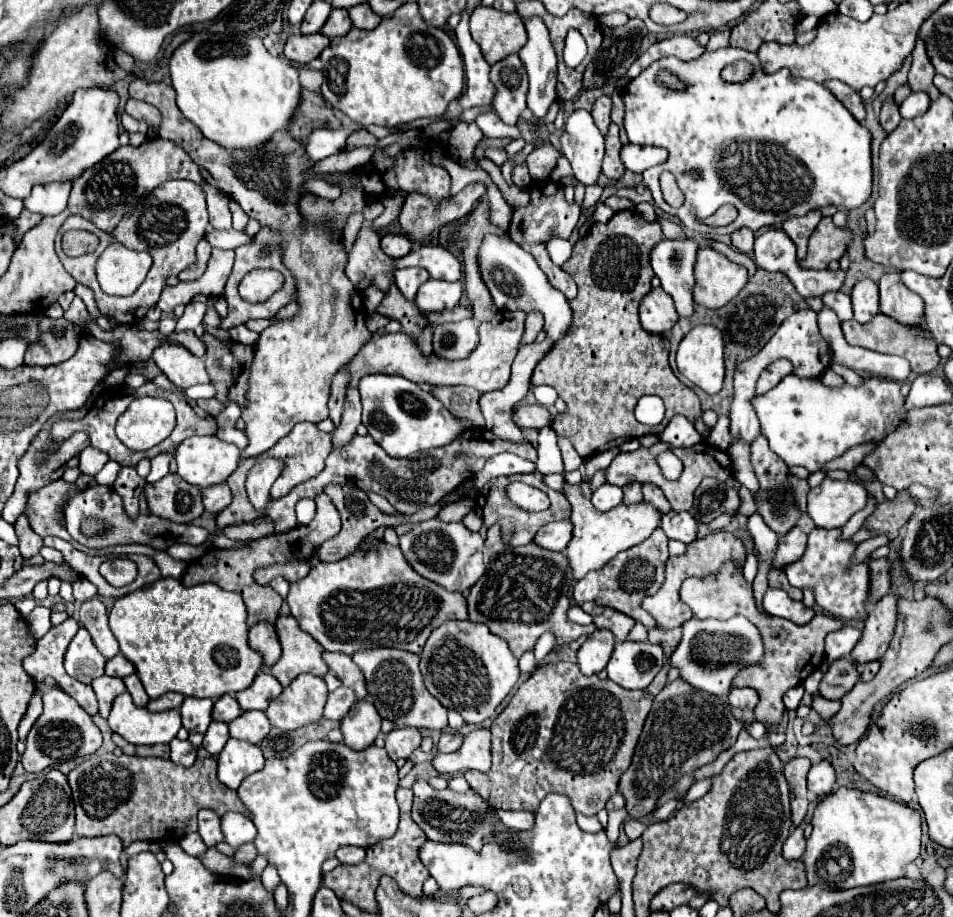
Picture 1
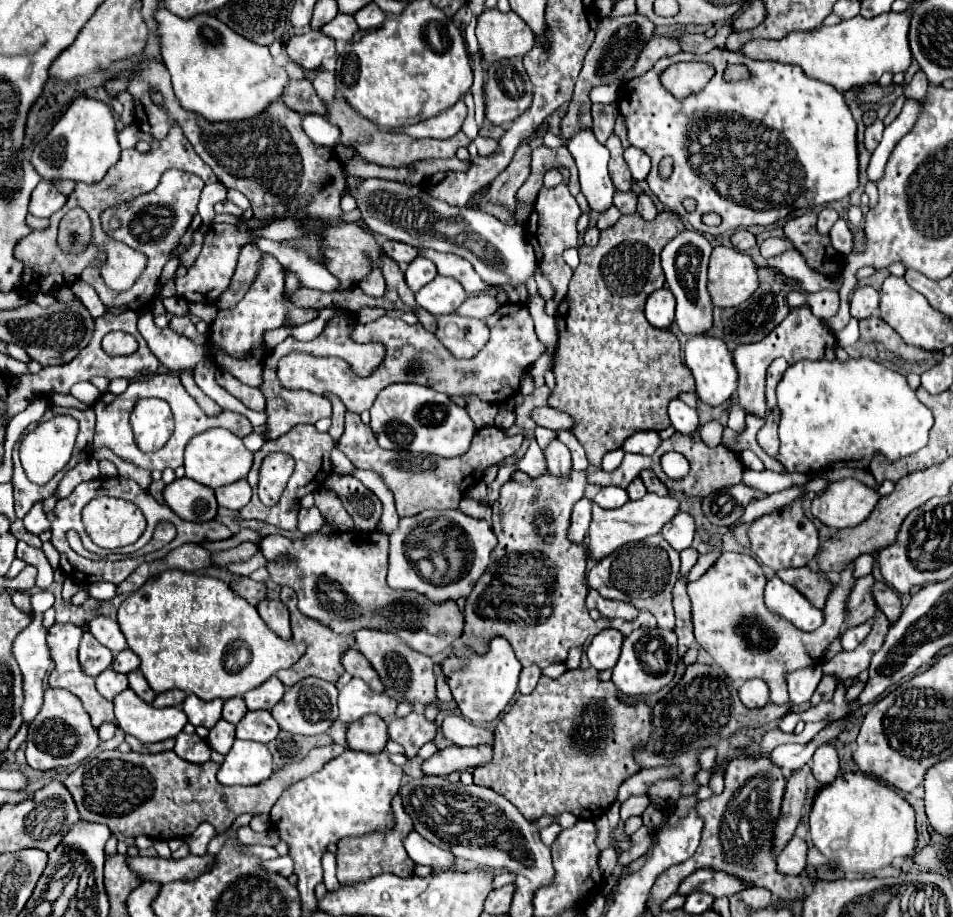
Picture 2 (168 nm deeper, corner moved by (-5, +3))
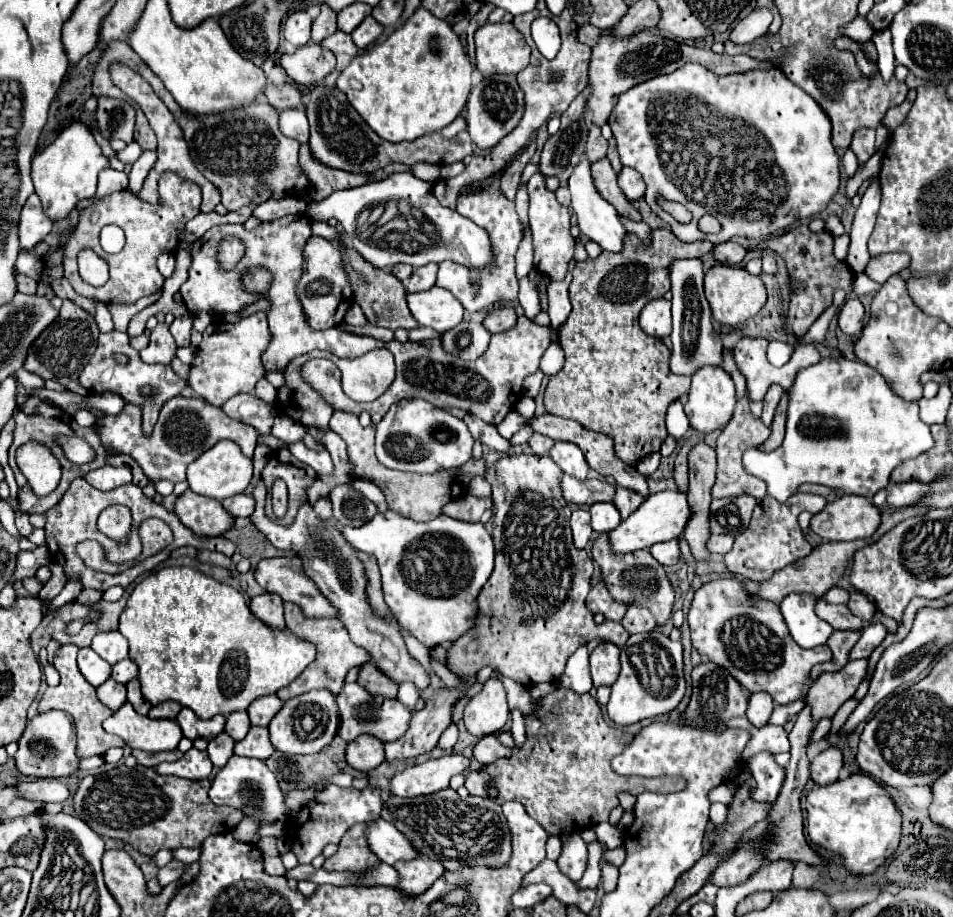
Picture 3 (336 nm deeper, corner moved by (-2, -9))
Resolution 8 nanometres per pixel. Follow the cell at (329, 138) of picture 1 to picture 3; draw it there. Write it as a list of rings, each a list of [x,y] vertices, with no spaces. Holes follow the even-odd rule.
[[[283,109],[279,111],[279,129],[285,137],[293,137],[299,143],[309,141],[309,123],[303,109]]]

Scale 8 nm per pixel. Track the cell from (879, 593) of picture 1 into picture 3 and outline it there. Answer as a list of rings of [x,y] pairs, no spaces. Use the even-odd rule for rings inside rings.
[[[835,631],[827,641],[827,647],[831,649],[833,659],[831,659],[831,663],[815,665],[815,669],[811,669],[811,679],[815,681],[815,679],[819,679],[821,673],[843,669],[849,661],[849,651],[859,641],[859,637],[861,637],[861,631]]]

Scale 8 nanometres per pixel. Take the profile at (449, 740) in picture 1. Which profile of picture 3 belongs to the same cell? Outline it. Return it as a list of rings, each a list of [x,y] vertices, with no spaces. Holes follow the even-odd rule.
[[[487,735],[479,739],[479,743],[473,749],[473,759],[477,759],[483,765],[489,765],[501,757],[511,757],[511,749],[503,745],[497,735]]]

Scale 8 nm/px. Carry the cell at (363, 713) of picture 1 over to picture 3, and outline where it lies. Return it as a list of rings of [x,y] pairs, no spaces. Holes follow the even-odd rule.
[[[357,737],[355,741],[347,743],[347,763],[363,773],[373,771],[385,761],[383,743],[375,741],[375,737]]]

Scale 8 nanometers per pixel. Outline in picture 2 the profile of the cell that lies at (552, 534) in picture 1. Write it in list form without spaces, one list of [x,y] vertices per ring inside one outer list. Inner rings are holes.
[[[582,497],[574,509],[572,509],[572,517],[570,517],[570,527],[568,527],[568,539],[574,543],[582,543],[586,537],[586,529],[590,523],[590,513],[592,513],[592,501]]]

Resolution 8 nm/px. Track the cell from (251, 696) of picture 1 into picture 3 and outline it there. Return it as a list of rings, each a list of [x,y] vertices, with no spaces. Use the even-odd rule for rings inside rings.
[[[277,695],[275,697],[261,697],[259,701],[253,701],[251,709],[247,709],[251,725],[267,727],[271,723],[271,719],[279,713],[281,707],[283,707],[283,701]]]

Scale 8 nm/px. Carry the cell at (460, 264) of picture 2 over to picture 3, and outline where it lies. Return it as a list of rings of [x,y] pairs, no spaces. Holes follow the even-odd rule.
[[[481,189],[481,191],[467,191],[459,193],[457,197],[457,213],[469,217],[473,223],[483,227],[491,239],[493,250],[493,261],[488,267],[465,267],[453,261],[443,261],[439,265],[439,275],[437,275],[437,285],[451,291],[459,303],[467,311],[481,311],[487,309],[489,305],[497,301],[513,301],[517,299],[517,277],[515,277],[515,251],[517,245],[523,237],[523,227],[521,221],[515,213],[513,201],[509,201],[499,189]]]

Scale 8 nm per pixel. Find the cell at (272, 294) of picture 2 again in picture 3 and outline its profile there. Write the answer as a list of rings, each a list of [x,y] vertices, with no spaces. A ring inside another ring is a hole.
[[[253,313],[237,323],[213,323],[203,331],[203,341],[191,361],[189,387],[211,405],[223,405],[237,393],[253,393],[255,383],[265,375],[261,353],[269,343],[269,327],[265,313]]]

